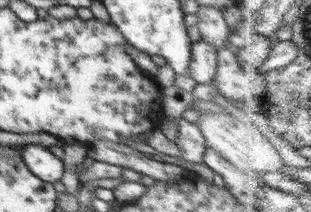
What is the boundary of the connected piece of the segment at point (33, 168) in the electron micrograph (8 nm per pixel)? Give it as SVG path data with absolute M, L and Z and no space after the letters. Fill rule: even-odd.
M27 144L22 147L22 159L32 174L46 182L59 181L64 176L64 163L46 147Z

